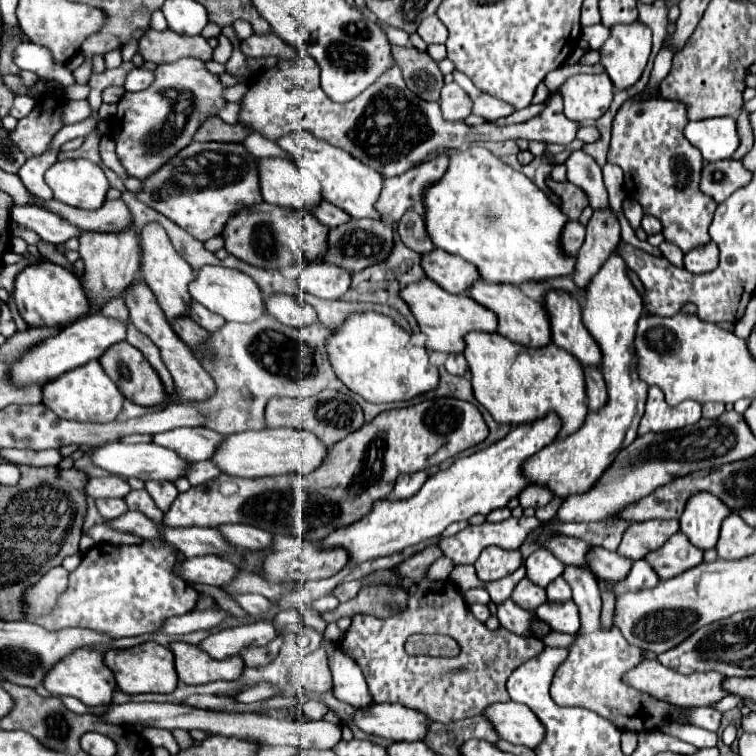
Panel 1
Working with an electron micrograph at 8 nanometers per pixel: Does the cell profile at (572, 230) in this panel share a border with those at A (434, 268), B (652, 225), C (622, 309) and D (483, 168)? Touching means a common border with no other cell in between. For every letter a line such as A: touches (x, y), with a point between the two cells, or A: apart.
A: apart
B: apart
C: apart
D: touches (561, 244)

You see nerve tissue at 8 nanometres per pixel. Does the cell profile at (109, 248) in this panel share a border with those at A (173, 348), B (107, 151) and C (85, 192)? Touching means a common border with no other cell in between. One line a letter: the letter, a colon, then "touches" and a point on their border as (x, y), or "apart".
A: touches (126, 287)
B: apart
C: apart

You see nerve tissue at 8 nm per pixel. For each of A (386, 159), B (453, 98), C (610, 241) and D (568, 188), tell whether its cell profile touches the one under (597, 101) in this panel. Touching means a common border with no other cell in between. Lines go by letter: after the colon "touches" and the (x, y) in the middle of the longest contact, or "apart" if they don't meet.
A: touches (563, 112)
B: apart
C: apart
D: apart

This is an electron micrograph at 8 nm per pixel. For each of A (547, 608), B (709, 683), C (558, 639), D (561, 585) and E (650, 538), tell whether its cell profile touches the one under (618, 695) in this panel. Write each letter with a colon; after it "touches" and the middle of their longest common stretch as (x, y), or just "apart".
A: touches (578, 612)
B: touches (641, 690)
C: touches (574, 641)
D: touches (568, 585)
E: apart

